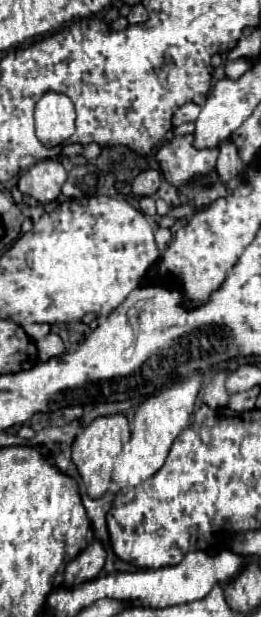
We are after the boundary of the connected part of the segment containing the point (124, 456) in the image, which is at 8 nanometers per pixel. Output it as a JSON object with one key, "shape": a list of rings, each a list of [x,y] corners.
{"shape":[[[194,373],[186,377],[180,385],[172,385],[170,389],[146,399],[132,421],[132,435],[130,441],[124,445],[122,453],[114,459],[114,475],[112,475],[112,485],[120,485],[122,489],[134,487],[146,479],[150,479],[164,463],[168,457],[170,445],[176,439],[180,431],[184,431],[190,425],[190,413],[194,411],[198,393],[202,387],[202,375]]]}

